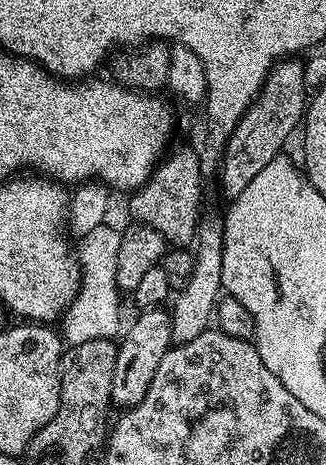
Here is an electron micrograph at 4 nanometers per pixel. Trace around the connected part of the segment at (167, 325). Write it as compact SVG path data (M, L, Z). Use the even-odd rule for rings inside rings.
M142 310L136 315L133 323L124 327L117 347L114 379L111 381L111 402L114 407L128 408L139 404L143 396L147 396L147 388L151 380L155 380L155 371L163 364L163 356L174 345L171 336L171 320L169 310Z

